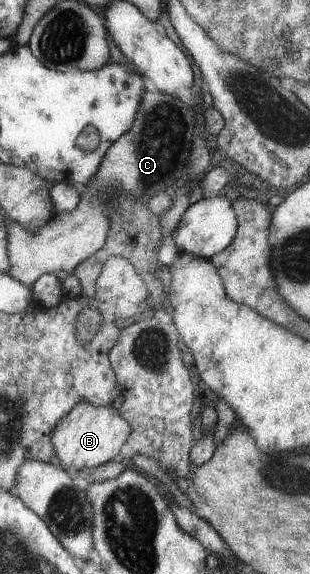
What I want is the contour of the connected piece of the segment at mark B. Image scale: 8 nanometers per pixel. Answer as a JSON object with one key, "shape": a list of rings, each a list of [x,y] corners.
{"shape":[[[80,402],[68,416],[64,416],[56,424],[52,432],[52,445],[55,455],[66,470],[75,467],[79,471],[111,462],[120,454],[131,434],[132,427],[129,427],[127,419],[119,415],[119,411],[112,405],[95,406],[88,402]]]}

